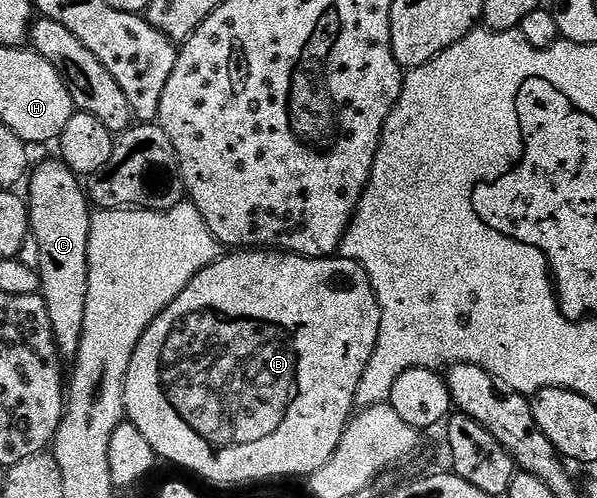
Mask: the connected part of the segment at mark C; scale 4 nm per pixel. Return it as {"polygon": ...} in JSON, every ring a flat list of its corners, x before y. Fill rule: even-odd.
{"polygon":[[62,160,47,162,36,170,34,167,30,182,31,191,25,194,25,201,29,207,29,234,41,256,39,289,47,305,49,324,53,324,53,336,59,345,59,353,64,359,71,360,79,353,85,328,89,292,87,261,93,206,79,175,74,174]]}

